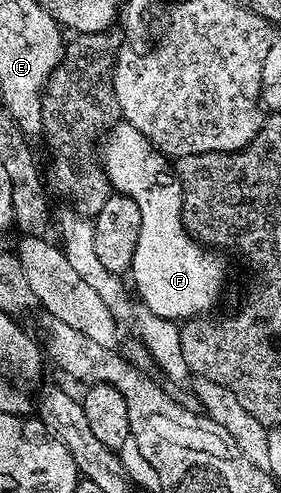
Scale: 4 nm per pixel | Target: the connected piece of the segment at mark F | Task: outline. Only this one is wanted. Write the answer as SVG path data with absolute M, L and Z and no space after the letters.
M121 120L108 127L103 135L98 146L98 161L104 168L104 175L108 177L109 187L117 194L130 196L130 200L134 200L134 204L138 204L138 209L142 211L142 232L134 248L130 282L132 278L131 285L134 290L136 285L136 290L144 301L143 309L174 323L207 315L211 311L208 309L219 300L220 293L224 290L223 258L225 257L221 253L201 246L184 229L182 188L168 155L161 152L154 144L150 144L150 140L146 140L146 136L142 136L142 132L134 128L134 124Z

